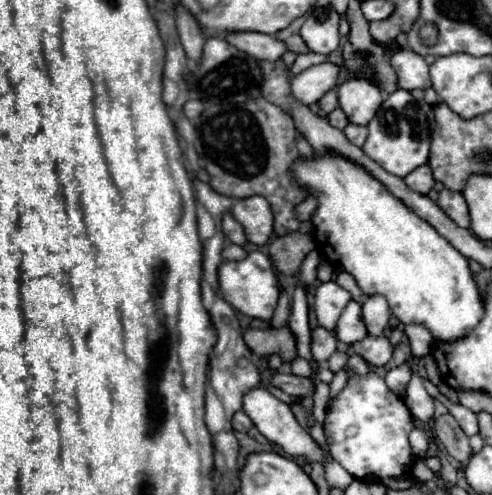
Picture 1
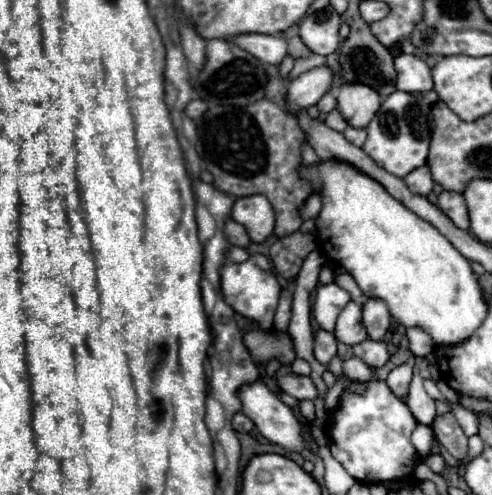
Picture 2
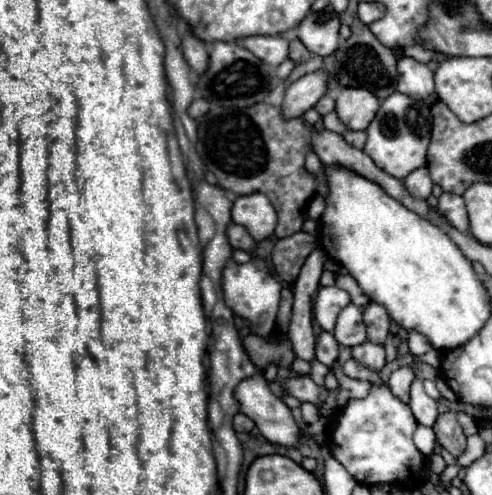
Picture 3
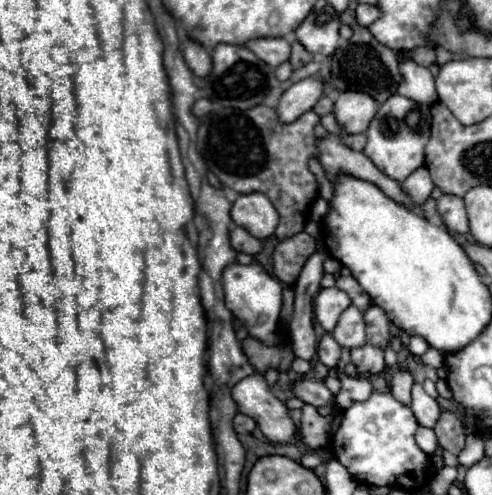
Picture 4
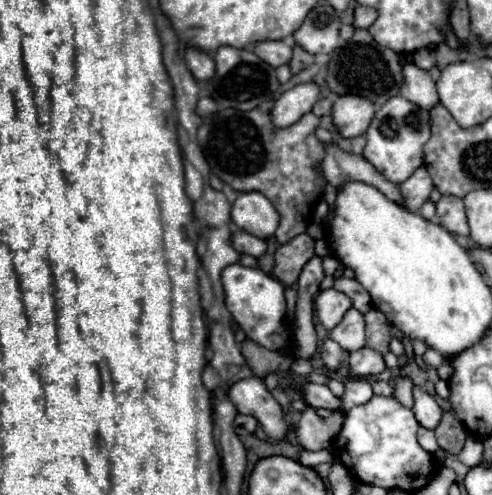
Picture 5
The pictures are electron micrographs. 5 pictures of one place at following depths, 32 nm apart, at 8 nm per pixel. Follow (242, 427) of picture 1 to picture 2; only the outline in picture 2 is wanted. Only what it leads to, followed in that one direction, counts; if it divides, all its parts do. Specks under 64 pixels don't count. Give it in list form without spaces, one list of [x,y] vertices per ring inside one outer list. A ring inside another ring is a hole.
[[[238,412],[238,414],[232,418],[232,428],[234,428],[236,432],[250,432],[250,430],[254,428],[254,424],[252,424],[252,420],[250,420],[246,414]]]

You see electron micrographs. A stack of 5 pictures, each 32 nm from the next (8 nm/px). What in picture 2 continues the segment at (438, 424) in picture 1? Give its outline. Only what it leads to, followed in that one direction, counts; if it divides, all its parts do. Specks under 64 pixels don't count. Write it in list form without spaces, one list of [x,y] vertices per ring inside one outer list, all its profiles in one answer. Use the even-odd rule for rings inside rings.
[[[442,414],[434,420],[432,424],[434,436],[436,440],[456,458],[456,460],[464,460],[468,454],[468,436],[462,432],[460,424],[456,422],[454,414]]]

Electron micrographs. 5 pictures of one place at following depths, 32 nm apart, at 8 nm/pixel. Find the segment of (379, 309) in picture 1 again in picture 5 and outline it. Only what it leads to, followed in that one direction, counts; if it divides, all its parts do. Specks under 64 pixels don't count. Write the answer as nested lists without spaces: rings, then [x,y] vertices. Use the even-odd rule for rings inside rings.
[[[372,308],[370,312],[366,312],[366,340],[368,340],[368,346],[386,354],[390,338],[392,338],[390,336],[390,324],[388,324],[386,316],[378,308]]]

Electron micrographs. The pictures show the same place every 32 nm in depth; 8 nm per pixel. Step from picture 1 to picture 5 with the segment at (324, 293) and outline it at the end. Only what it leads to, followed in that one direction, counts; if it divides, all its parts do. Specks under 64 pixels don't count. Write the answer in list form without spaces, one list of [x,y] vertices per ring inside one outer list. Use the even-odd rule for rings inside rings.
[[[328,288],[328,290],[322,290],[316,300],[314,300],[314,310],[316,310],[316,316],[320,320],[320,324],[326,328],[326,330],[332,330],[340,320],[342,316],[346,314],[346,310],[352,306],[350,298],[344,294],[344,292],[338,292],[334,288]]]

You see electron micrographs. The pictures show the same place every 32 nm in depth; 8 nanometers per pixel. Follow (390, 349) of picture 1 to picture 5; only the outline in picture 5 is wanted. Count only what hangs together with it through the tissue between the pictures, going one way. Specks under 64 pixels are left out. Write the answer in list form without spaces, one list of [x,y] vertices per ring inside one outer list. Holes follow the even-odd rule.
[[[360,348],[350,354],[350,374],[354,378],[368,378],[368,376],[378,376],[380,372],[386,370],[384,356],[372,348]]]

